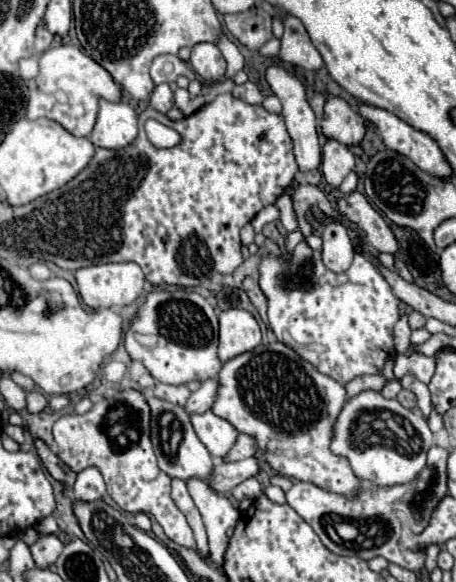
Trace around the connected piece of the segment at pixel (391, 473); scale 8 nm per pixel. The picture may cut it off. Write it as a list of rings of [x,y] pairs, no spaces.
[[[361,393],[345,403],[337,425],[333,429],[331,449],[351,461],[353,471],[363,481],[371,481],[379,487],[391,487],[413,481],[425,467],[427,451],[433,445],[433,433],[427,419],[405,409],[395,399],[385,399],[381,393]]]

